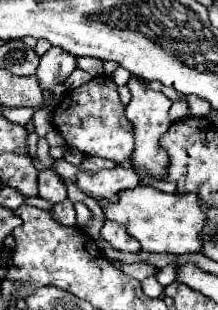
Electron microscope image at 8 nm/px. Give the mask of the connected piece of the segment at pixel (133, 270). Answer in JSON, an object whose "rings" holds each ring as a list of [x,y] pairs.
{"rings":[[[116,263],[116,267],[118,267],[120,271],[124,271],[126,275],[138,279],[138,281],[142,281],[142,279],[146,279],[146,277],[150,277],[150,275],[154,275],[154,273],[158,271],[154,265],[146,265],[146,263],[134,263],[134,265]]]}

